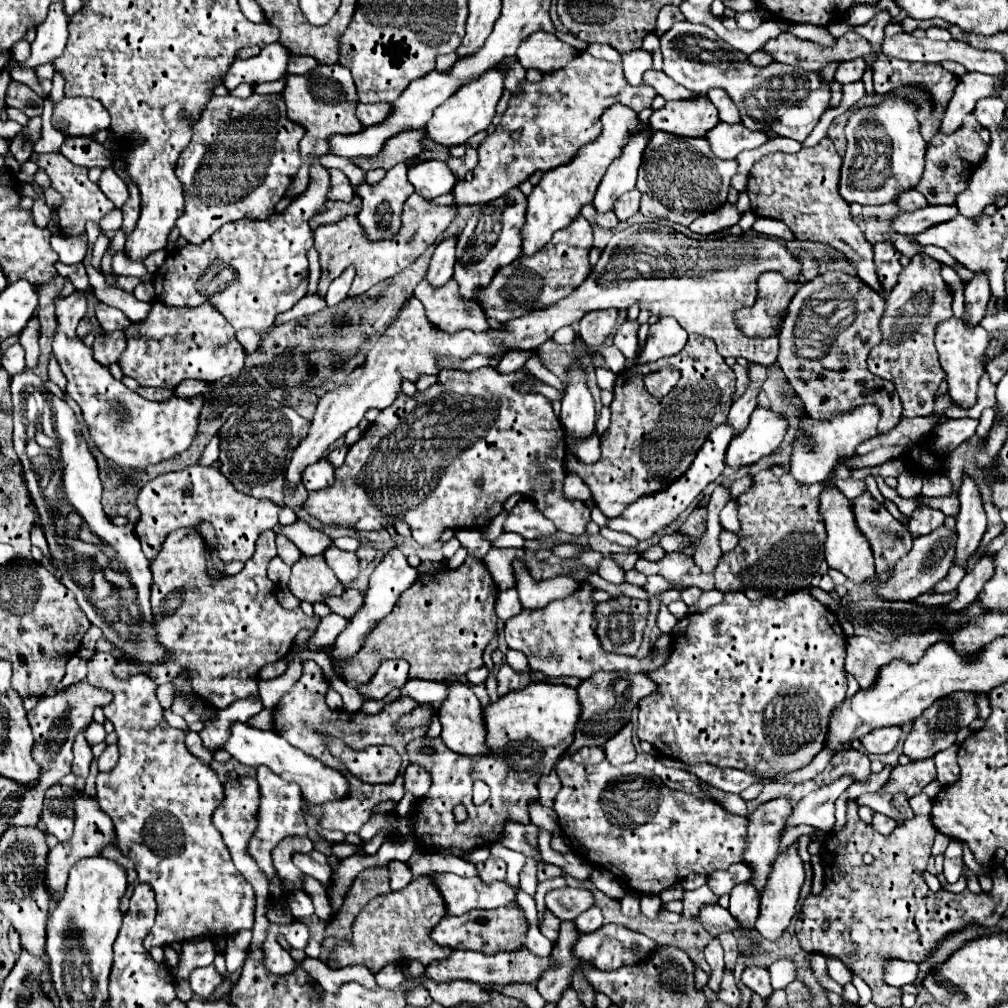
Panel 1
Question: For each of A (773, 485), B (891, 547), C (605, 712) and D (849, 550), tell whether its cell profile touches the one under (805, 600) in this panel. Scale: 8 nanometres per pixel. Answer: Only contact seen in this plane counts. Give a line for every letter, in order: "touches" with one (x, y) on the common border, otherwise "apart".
A: touches (786, 591)
B: apart
C: touches (651, 692)
D: apart

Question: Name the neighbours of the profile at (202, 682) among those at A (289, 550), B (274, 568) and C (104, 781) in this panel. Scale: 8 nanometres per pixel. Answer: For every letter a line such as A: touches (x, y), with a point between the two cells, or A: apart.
A: touches (275, 544)
B: touches (267, 573)
C: touches (131, 672)

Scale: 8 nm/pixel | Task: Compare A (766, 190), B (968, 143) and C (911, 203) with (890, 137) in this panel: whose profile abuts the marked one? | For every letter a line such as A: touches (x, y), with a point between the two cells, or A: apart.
A: touches (838, 184)
B: touches (923, 168)
C: touches (902, 191)

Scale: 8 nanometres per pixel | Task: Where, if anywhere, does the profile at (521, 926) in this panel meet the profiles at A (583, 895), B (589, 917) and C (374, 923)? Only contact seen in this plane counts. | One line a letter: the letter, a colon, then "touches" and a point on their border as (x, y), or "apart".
A: apart
B: apart
C: touches (432, 939)

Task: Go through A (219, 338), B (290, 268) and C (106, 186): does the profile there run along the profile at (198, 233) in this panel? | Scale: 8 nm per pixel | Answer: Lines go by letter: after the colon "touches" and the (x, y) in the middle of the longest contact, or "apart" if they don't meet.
A: apart
B: touches (228, 223)
C: apart

